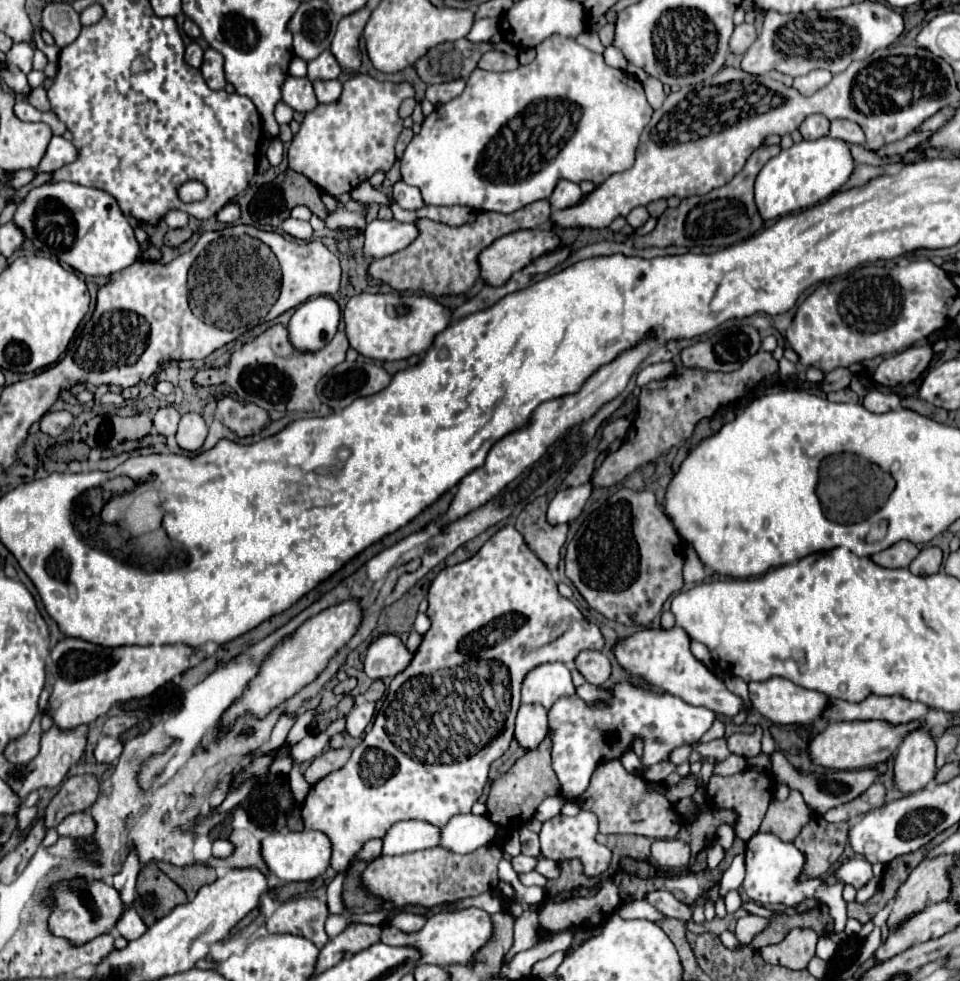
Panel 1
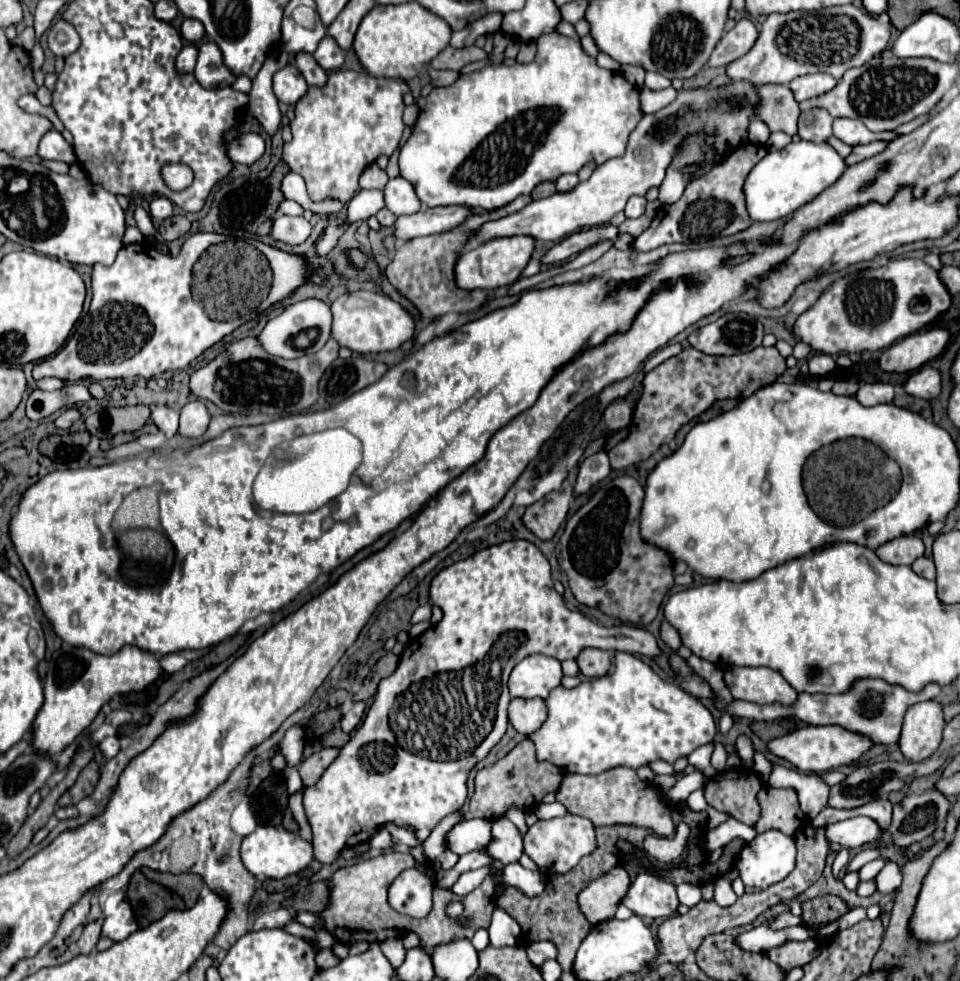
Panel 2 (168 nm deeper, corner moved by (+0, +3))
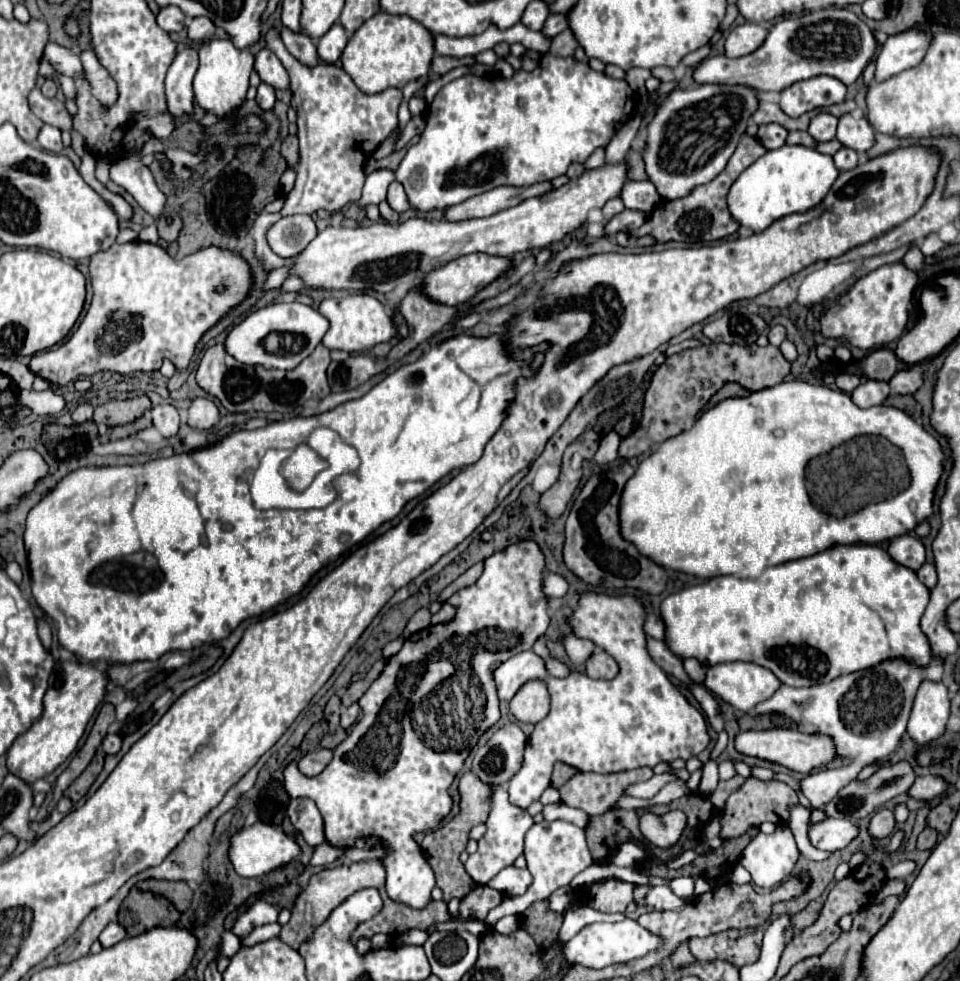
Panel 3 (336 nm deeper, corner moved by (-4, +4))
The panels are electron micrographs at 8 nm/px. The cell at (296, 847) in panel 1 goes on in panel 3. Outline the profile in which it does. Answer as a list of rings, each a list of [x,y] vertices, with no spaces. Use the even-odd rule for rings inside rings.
[[[254,823],[248,829],[242,827],[238,833],[234,833],[228,847],[230,863],[240,877],[262,877],[262,873],[270,873],[272,869],[286,865],[298,855],[300,855],[300,847],[282,829],[272,827],[268,823]]]

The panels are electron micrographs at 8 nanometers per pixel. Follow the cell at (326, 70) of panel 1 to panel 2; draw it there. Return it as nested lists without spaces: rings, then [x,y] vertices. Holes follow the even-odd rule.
[[[326,36],[326,38],[318,44],[318,48],[316,48],[316,52],[314,52],[314,60],[316,60],[326,72],[334,72],[334,70],[340,70],[342,62],[344,62],[344,52],[342,52],[342,48],[334,42],[334,38]]]

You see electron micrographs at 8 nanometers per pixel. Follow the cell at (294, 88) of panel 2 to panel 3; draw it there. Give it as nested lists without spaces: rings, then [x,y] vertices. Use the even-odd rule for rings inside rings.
[[[260,49],[254,55],[254,71],[264,83],[272,85],[274,89],[286,89],[290,85],[284,65],[278,61],[278,57],[270,49]]]

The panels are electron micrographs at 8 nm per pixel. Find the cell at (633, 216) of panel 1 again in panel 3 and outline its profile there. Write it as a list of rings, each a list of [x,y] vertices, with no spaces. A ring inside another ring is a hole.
[[[628,181],[622,187],[620,199],[628,209],[638,211],[652,211],[660,203],[660,195],[652,181]]]

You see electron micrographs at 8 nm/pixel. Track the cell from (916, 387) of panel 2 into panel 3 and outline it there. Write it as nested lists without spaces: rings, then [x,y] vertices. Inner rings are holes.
[[[904,369],[904,371],[898,371],[890,381],[890,391],[892,393],[900,393],[900,395],[906,395],[906,393],[914,393],[918,387],[920,387],[922,379],[920,379],[920,371],[918,369]]]

